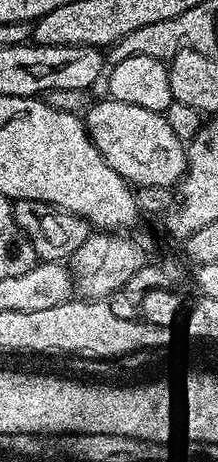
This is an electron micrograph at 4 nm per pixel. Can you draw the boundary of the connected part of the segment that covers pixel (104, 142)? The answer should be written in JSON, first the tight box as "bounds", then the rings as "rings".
{"bounds":[82,100,188,186],"rings":[[[103,100],[89,105],[82,120],[88,130],[88,138],[98,147],[106,163],[110,163],[110,167],[114,167],[114,171],[133,186],[175,186],[184,176],[188,158],[185,142],[180,142],[167,116],[146,111],[146,107],[134,107],[134,103]]]}

